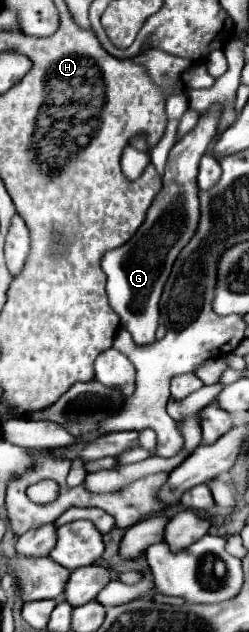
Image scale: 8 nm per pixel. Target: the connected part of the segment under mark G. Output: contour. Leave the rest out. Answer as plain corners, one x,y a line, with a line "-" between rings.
210,106
186,134
182,136
168,154
166,170
164,170
164,186
162,192
156,194
152,206
148,208
148,216
138,232
126,242
122,248
106,252
102,258
102,270
108,276
108,298
112,310
120,316
122,326
132,334
138,346
156,342
156,328
160,320
160,294
170,276
170,268
180,254
180,250
190,242
198,228
200,220
200,202
198,202
197,176
199,164
214,137
221,115
221,106

